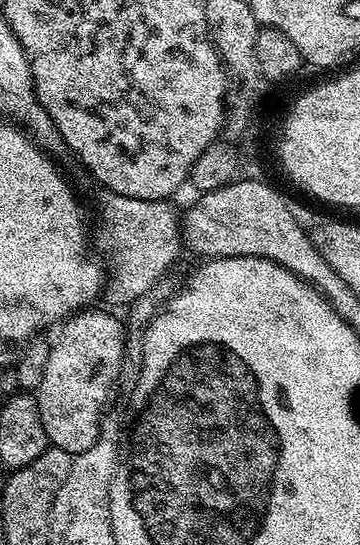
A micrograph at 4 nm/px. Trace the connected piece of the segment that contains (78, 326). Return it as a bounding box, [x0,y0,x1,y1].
[36,307,128,455]

